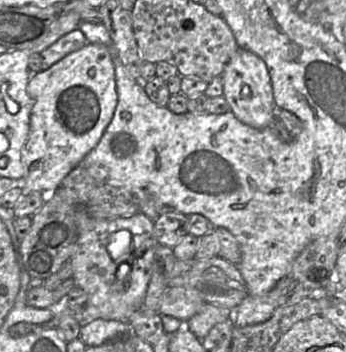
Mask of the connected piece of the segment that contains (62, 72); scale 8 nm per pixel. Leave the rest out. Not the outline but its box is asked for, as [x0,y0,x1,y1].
[19,43,118,194]

